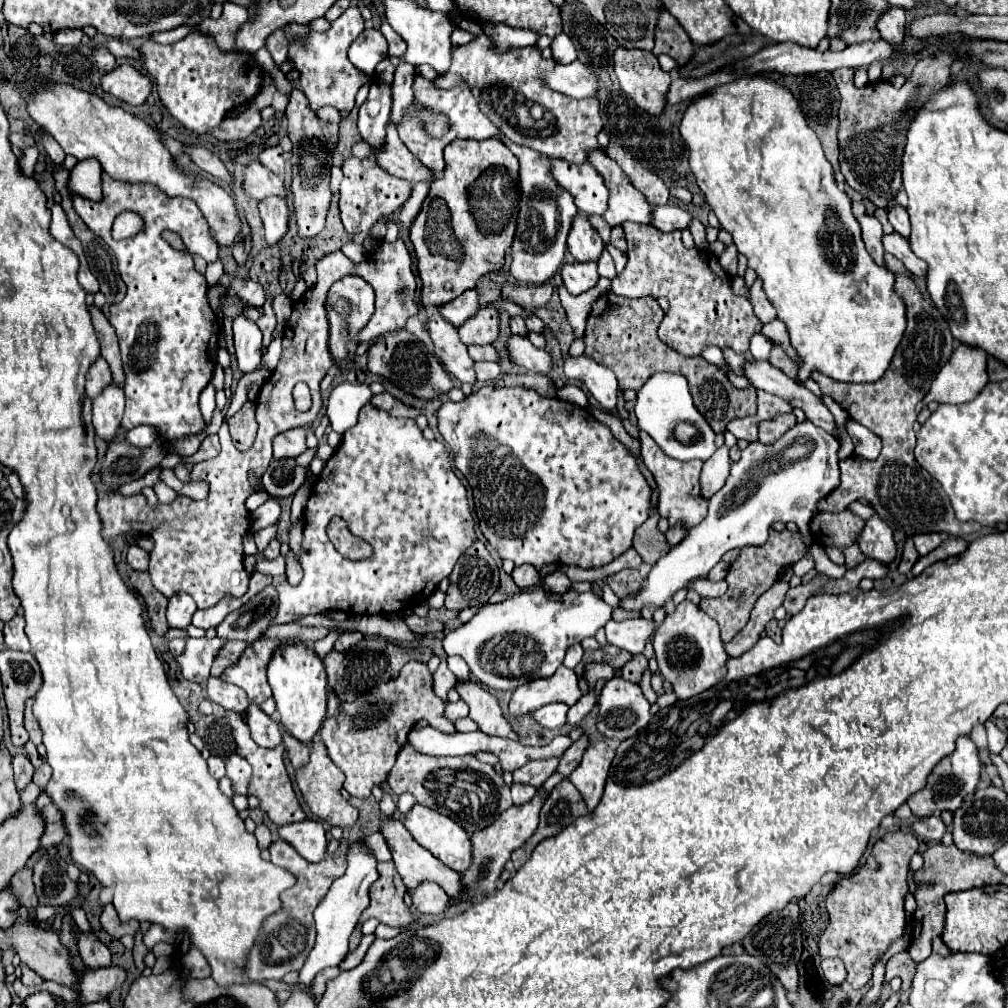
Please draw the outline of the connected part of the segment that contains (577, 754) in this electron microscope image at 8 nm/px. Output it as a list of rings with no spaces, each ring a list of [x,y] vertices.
[[[583,734],[577,742],[573,742],[573,744],[571,744],[571,748],[569,748],[569,750],[565,750],[565,752],[563,752],[557,772],[561,772],[561,774],[569,776],[569,774],[575,770],[575,766],[579,766],[581,756],[583,756],[583,752],[587,750],[587,746],[589,746],[589,738]]]

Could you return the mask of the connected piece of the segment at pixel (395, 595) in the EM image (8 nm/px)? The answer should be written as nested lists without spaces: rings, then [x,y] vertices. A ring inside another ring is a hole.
[[[369,402],[361,408],[357,424],[343,434],[343,442],[337,446],[317,476],[305,506],[303,520],[301,568],[305,576],[299,586],[291,586],[285,582],[285,578],[279,580],[279,608],[271,624],[289,624],[303,616],[321,614],[327,610],[363,616],[391,614],[407,606],[423,604],[437,590],[439,582],[451,574],[459,556],[477,540],[475,520],[467,502],[467,490],[455,476],[445,444],[437,440],[425,440],[413,418],[393,418]],[[333,516],[343,518],[349,524],[351,534],[371,544],[373,554],[369,558],[349,560],[333,548],[325,532]]]

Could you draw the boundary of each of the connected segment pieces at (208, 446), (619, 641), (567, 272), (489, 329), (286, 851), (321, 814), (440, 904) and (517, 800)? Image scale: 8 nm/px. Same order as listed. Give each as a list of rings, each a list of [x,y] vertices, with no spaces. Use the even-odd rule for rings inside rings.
[[[211,434],[211,436],[207,436],[207,438],[201,442],[201,448],[199,448],[191,458],[185,458],[183,462],[197,464],[197,462],[201,462],[201,460],[215,458],[215,454],[219,454],[219,438],[217,438],[217,434]]]
[[[639,616],[639,618],[631,618],[631,620],[621,620],[621,622],[609,620],[605,630],[607,630],[609,644],[623,648],[631,654],[641,654],[647,640],[655,634],[657,628],[655,628],[653,620]]]
[[[579,262],[577,264],[565,264],[561,268],[561,276],[563,276],[565,288],[573,296],[579,296],[579,294],[591,290],[597,284],[597,280],[599,280],[597,264],[595,262],[587,262],[587,264],[579,264]]]
[[[479,306],[479,310],[459,326],[463,344],[493,344],[499,338],[499,312],[493,306]]]
[[[285,840],[273,842],[269,846],[269,852],[271,852],[271,862],[275,862],[277,866],[293,872],[297,882],[295,882],[295,886],[291,886],[289,890],[285,890],[281,894],[281,910],[277,910],[275,914],[271,914],[271,918],[267,918],[267,922],[263,922],[263,930],[259,932],[259,938],[255,940],[255,946],[251,948],[251,954],[247,954],[245,976],[253,982],[261,982],[261,980],[267,980],[267,978],[283,980],[283,976],[287,972],[303,968],[303,964],[307,960],[307,954],[311,952],[311,948],[315,944],[313,910],[317,908],[321,898],[327,894],[331,882],[335,878],[339,878],[347,868],[345,856],[327,858],[323,862],[311,864],[305,858],[301,858],[297,854],[297,850],[291,848],[291,844],[285,842]],[[267,942],[273,946],[273,956],[263,954],[263,948],[265,948]]]
[[[321,740],[313,742],[311,748],[311,758],[307,762],[307,766],[303,766],[303,770],[297,770],[297,786],[305,798],[305,802],[309,804],[311,812],[315,814],[315,818],[319,818],[321,822],[329,822],[331,826],[351,826],[357,822],[359,810],[355,806],[351,806],[343,796],[341,796],[341,788],[343,788],[343,772],[331,762],[327,748],[323,746]]]
[[[423,882],[419,888],[413,890],[413,906],[419,914],[441,916],[449,904],[451,904],[451,898],[447,896],[447,892],[443,892],[433,882]]]
[[[513,782],[513,784],[511,784],[513,804],[525,804],[525,802],[529,802],[529,800],[535,796],[535,792],[537,792],[537,788],[533,788],[533,786],[519,784],[519,782]]]

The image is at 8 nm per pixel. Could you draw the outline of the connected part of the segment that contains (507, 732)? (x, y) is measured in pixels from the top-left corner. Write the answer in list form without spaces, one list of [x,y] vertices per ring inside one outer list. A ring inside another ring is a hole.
[[[467,682],[467,684],[455,684],[459,696],[469,704],[469,718],[479,726],[481,732],[489,736],[501,736],[501,738],[511,738],[517,740],[517,734],[513,732],[509,720],[503,716],[501,706],[497,698],[483,690],[477,682]]]

